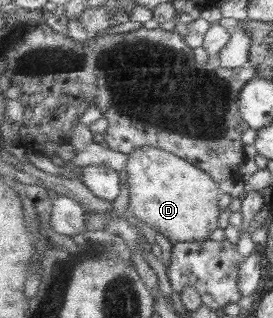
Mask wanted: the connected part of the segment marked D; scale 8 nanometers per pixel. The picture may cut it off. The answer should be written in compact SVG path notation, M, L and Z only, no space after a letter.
M142 145L135 147L128 155L125 170L129 184L128 206L133 216L150 227L154 226L157 232L168 238L172 244L208 240L210 234L218 228L218 218L220 218L218 199L221 197L222 191L218 187L218 182L204 172L204 169L184 160L184 157L161 148Z

